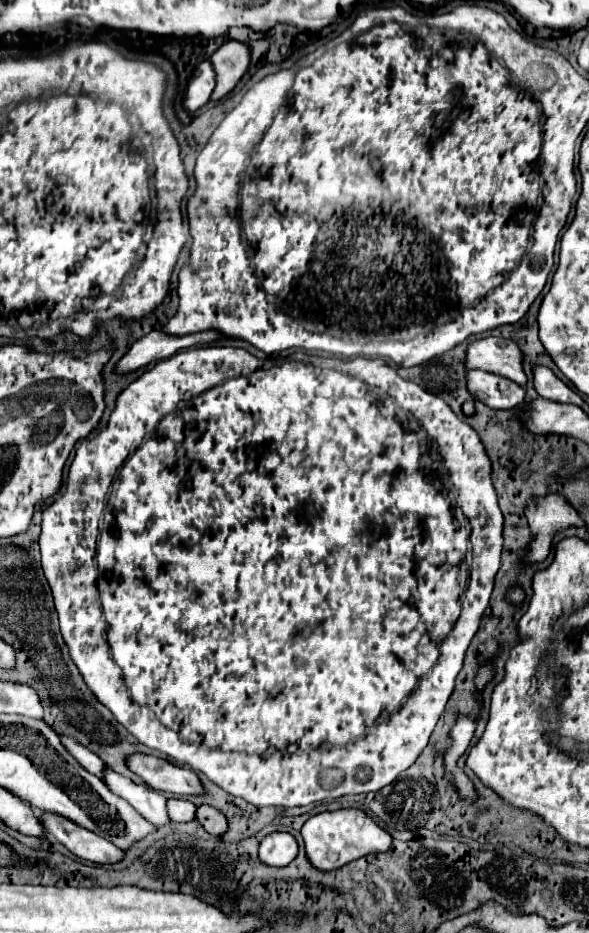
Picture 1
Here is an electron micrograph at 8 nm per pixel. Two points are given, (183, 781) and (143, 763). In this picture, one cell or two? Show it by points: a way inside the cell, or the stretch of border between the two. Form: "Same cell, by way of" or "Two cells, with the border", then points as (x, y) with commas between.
Same cell, by way of (161, 774)

